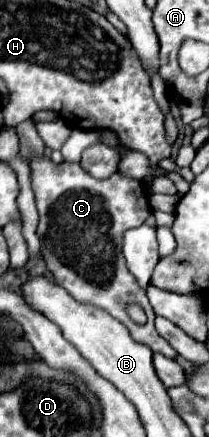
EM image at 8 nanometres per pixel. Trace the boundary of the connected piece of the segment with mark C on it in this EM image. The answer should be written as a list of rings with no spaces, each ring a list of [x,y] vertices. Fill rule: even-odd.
[[[35,155],[31,157],[31,187],[35,193],[35,201],[37,201],[37,211],[39,211],[39,225],[37,225],[37,235],[41,239],[41,251],[43,251],[43,261],[47,263],[49,273],[53,275],[55,283],[59,287],[63,287],[71,297],[75,297],[79,303],[85,305],[93,305],[99,309],[105,309],[109,315],[113,315],[115,319],[119,319],[121,323],[125,323],[125,327],[131,331],[131,337],[139,343],[145,343],[151,351],[161,353],[165,357],[175,357],[177,353],[171,349],[171,345],[157,335],[155,331],[155,313],[147,301],[145,289],[139,287],[137,279],[127,271],[125,267],[125,259],[123,259],[123,233],[127,229],[139,227],[143,225],[149,215],[151,215],[151,207],[149,207],[149,193],[145,193],[143,181],[127,177],[119,171],[115,171],[109,179],[97,179],[87,175],[87,171],[81,167],[81,163],[45,163],[45,159],[37,159]],[[125,303],[139,303],[145,313],[147,313],[147,323],[145,325],[135,325],[129,315],[125,313]]]

